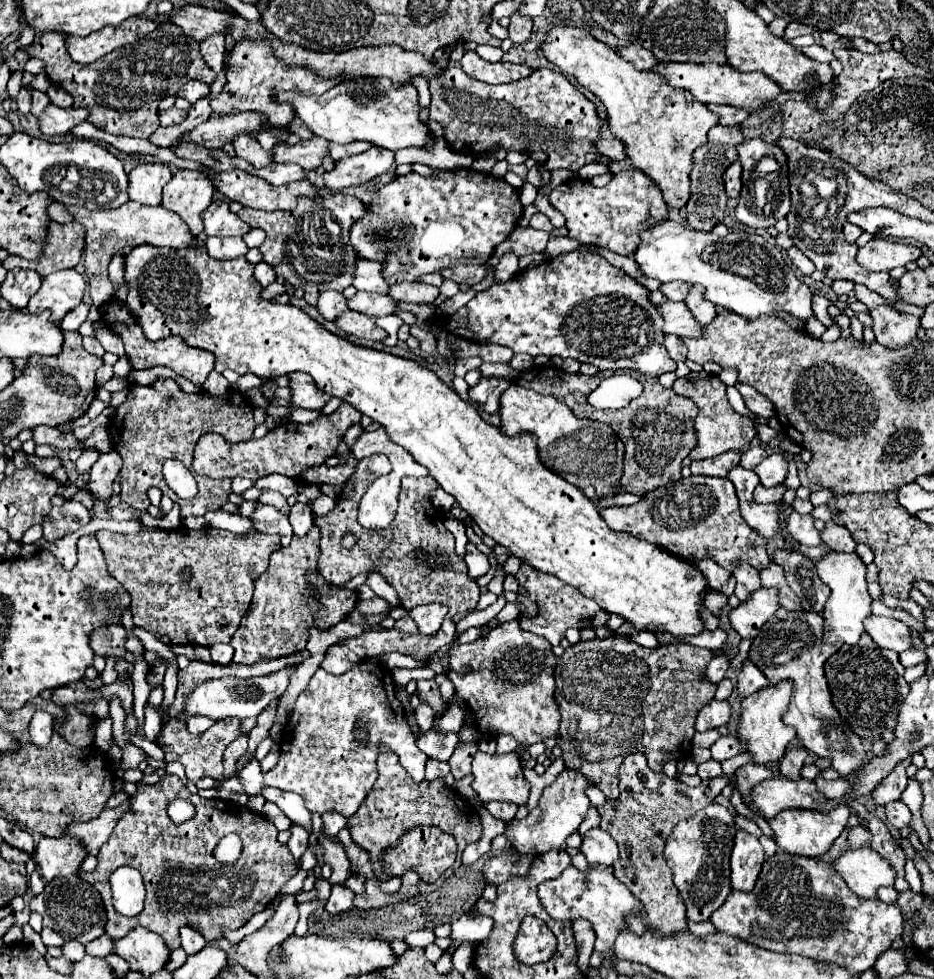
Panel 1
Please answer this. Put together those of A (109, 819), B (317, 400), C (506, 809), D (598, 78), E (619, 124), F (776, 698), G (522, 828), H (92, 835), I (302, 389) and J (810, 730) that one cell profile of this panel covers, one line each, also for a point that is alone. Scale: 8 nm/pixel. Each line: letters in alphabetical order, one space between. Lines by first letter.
A H
B I
C
D E
F
G
J

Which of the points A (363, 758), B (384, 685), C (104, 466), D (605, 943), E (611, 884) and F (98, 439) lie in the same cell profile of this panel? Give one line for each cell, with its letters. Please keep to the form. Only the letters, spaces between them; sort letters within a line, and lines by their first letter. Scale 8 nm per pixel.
A B
C
D E
F

